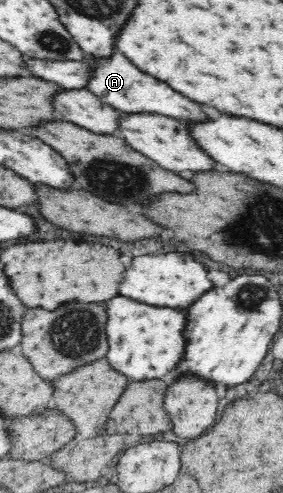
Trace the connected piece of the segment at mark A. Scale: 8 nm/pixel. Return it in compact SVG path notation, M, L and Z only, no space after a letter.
M116 53L110 59L102 59L102 65L100 65L98 59L96 59L96 62L98 62L98 69L92 71L92 81L90 81L87 89L98 96L103 103L110 103L112 107L122 109L126 113L158 113L158 115L182 119L186 123L210 121L210 115L206 113L206 109L200 103L196 103L196 101L184 97L182 93L174 91L164 81L140 71L124 55Z

